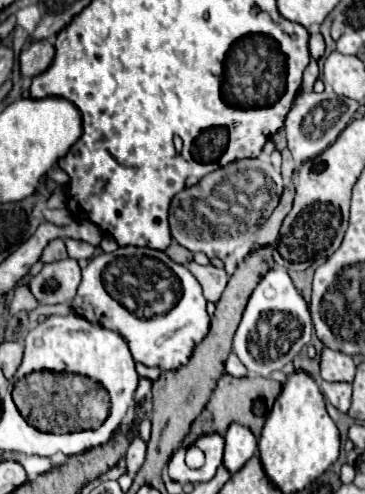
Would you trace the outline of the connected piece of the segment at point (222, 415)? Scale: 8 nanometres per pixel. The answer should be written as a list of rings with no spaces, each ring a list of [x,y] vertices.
[[[224,373],[210,397],[210,401],[206,403],[204,411],[200,413],[200,417],[192,423],[192,429],[190,433],[186,435],[186,439],[182,441],[182,447],[190,447],[198,437],[206,435],[206,433],[220,433],[224,435],[228,425],[230,423],[240,423],[240,425],[246,425],[252,429],[252,433],[258,437],[262,427],[264,427],[264,421],[276,401],[276,397],[280,395],[282,391],[282,383],[274,381],[274,379],[264,379],[264,377],[242,377],[242,379],[236,379],[228,373]]]

